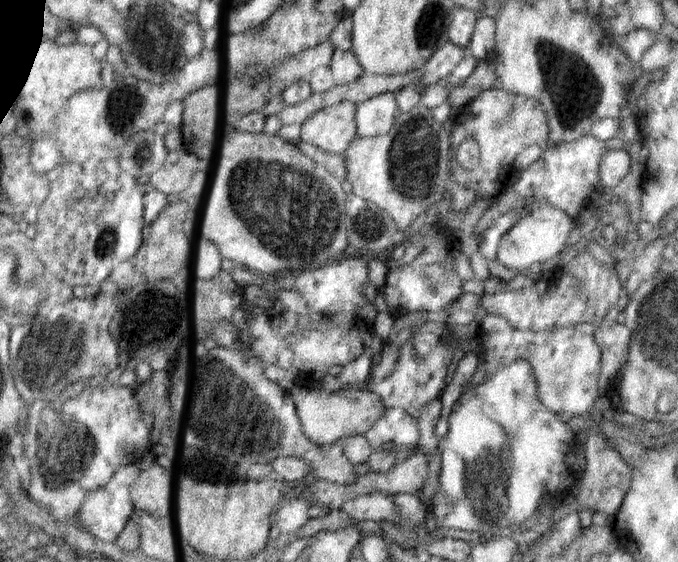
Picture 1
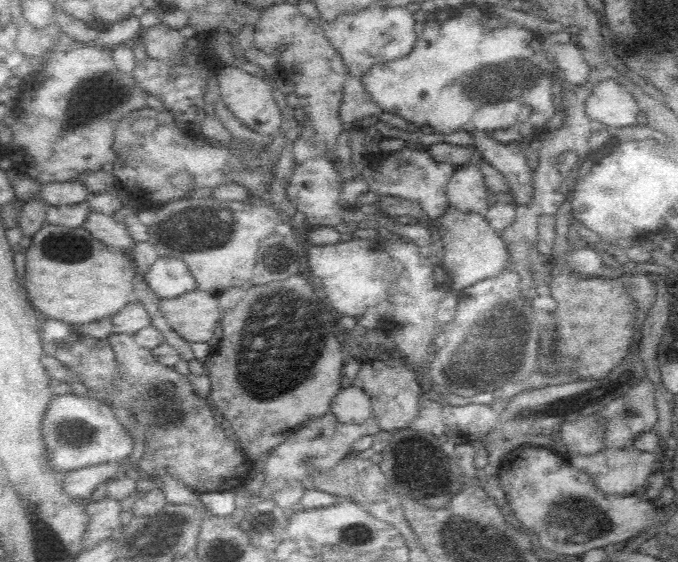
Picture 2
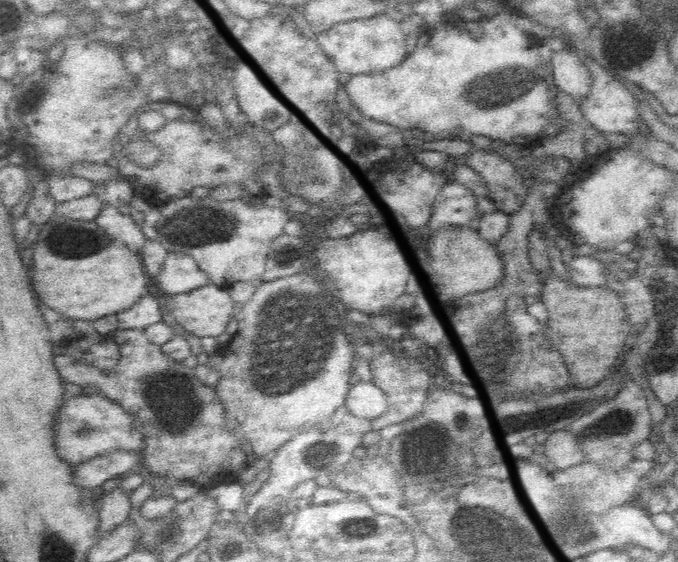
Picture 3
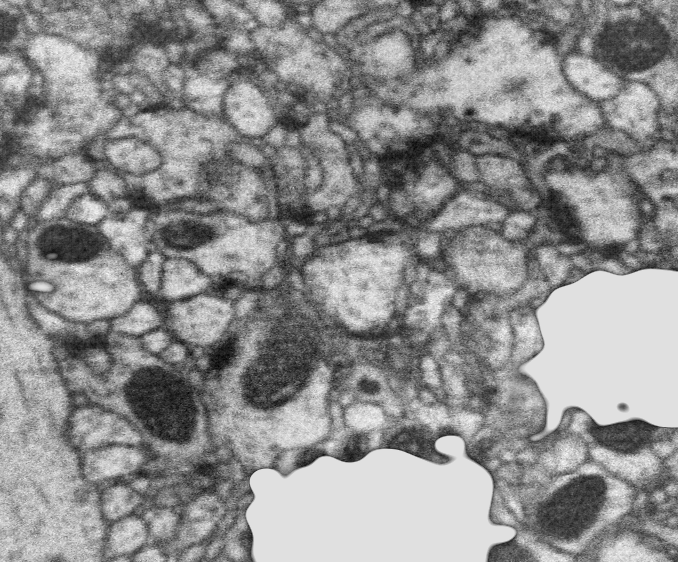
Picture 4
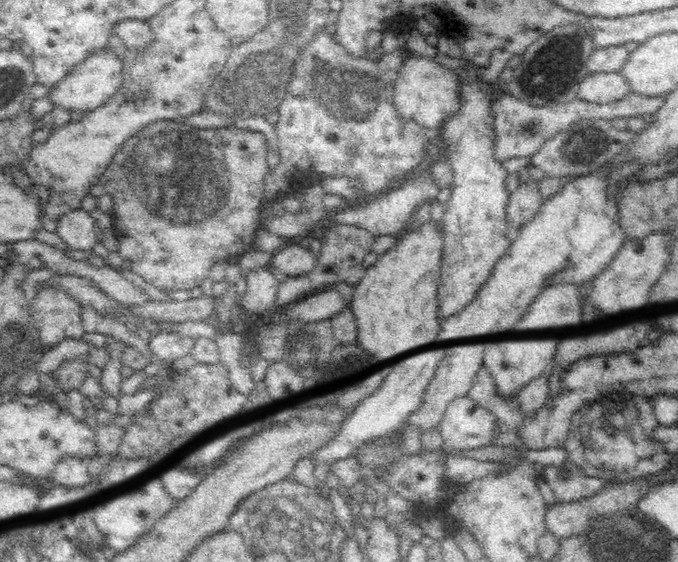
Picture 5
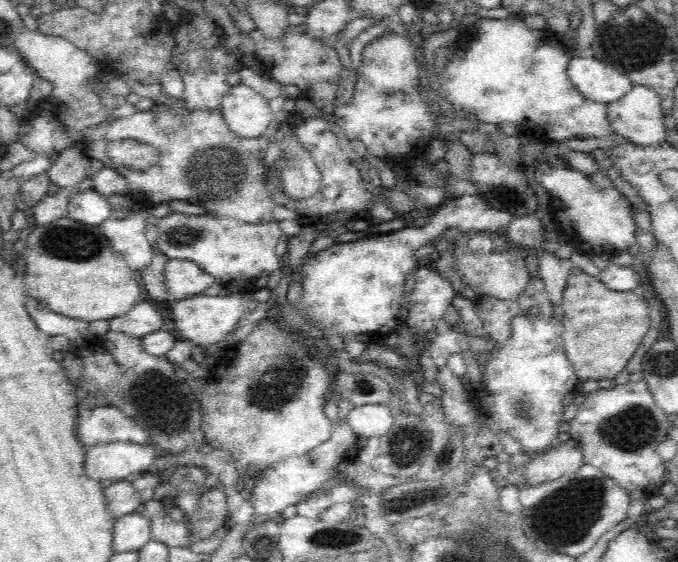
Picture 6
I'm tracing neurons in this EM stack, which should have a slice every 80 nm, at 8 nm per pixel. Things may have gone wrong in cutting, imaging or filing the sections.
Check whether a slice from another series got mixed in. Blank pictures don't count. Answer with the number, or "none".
5

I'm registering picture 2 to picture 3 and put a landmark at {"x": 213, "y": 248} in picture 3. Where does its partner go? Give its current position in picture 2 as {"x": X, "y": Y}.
{"x": 206, "y": 253}

